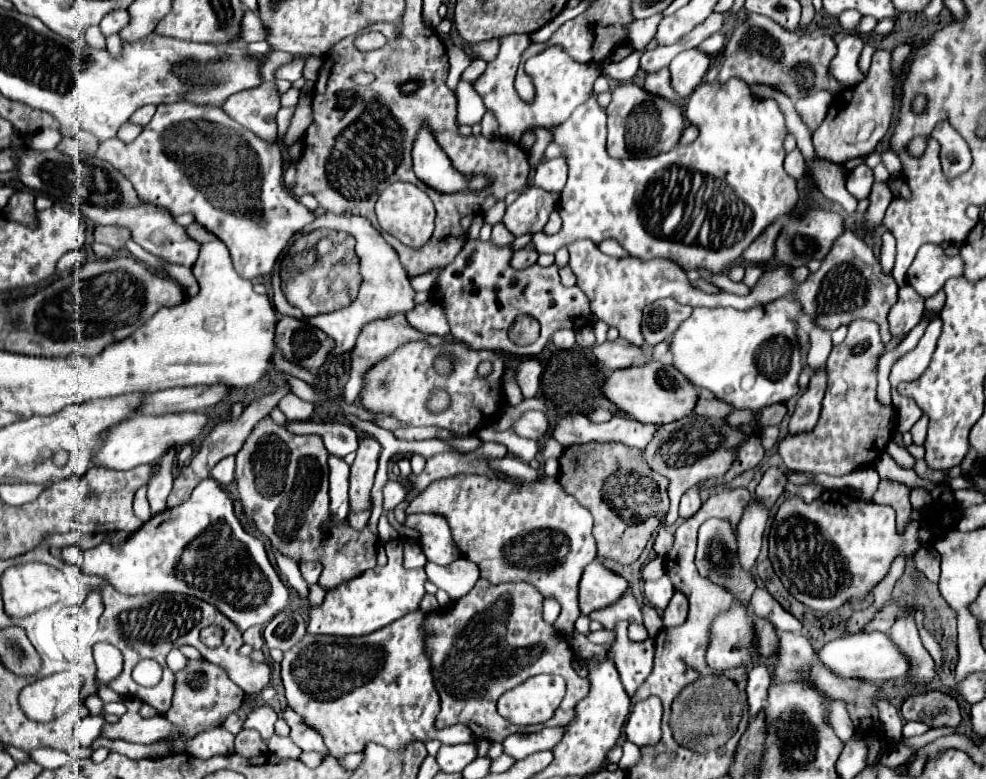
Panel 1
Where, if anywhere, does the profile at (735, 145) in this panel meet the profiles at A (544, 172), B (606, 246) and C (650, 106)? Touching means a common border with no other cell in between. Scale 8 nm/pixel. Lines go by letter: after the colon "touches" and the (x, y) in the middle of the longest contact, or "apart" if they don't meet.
A: touches (567, 175)
B: touches (618, 242)
C: touches (628, 157)

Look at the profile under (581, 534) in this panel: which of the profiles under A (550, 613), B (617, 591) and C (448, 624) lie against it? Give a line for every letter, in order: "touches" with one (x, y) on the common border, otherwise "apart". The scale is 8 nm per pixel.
A: touches (559, 604)
B: touches (578, 586)
C: touches (515, 582)

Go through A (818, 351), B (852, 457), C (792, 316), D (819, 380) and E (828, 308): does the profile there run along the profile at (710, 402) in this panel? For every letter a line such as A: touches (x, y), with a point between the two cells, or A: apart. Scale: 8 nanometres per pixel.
A: apart
B: apart
C: touches (717, 396)
D: apart
E: apart

